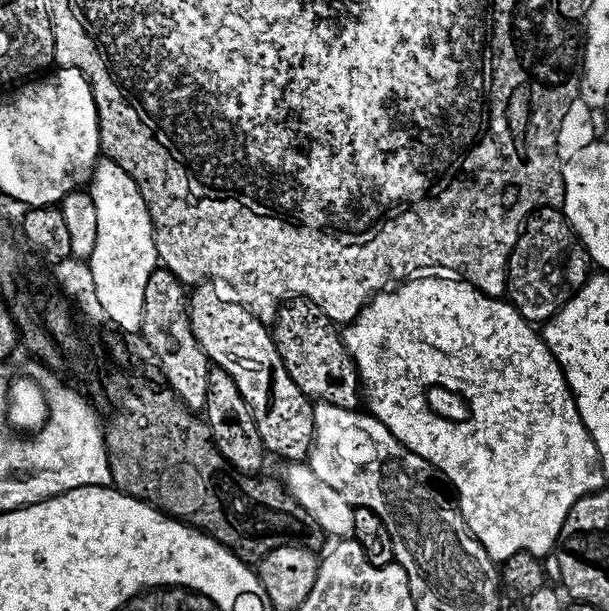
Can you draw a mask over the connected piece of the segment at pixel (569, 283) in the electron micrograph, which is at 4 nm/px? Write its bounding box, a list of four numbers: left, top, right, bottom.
[506,207,590,324]

